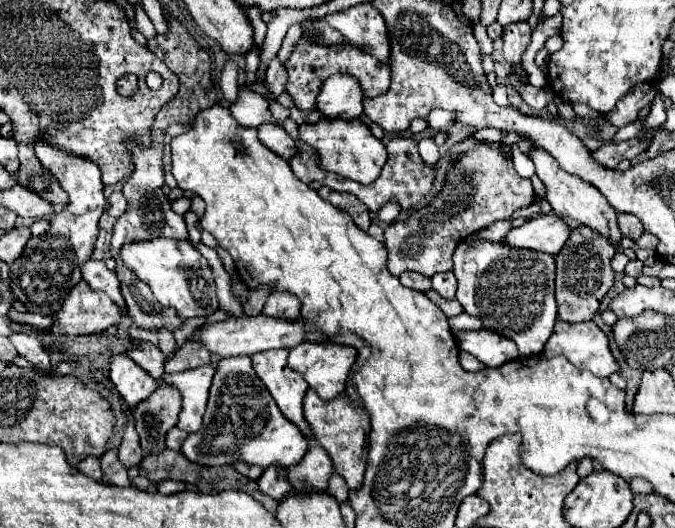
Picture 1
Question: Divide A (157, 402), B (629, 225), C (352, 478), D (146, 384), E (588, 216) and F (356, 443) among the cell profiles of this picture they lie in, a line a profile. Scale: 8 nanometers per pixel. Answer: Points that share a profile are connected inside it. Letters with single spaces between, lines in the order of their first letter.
A
B
C F
D
E

